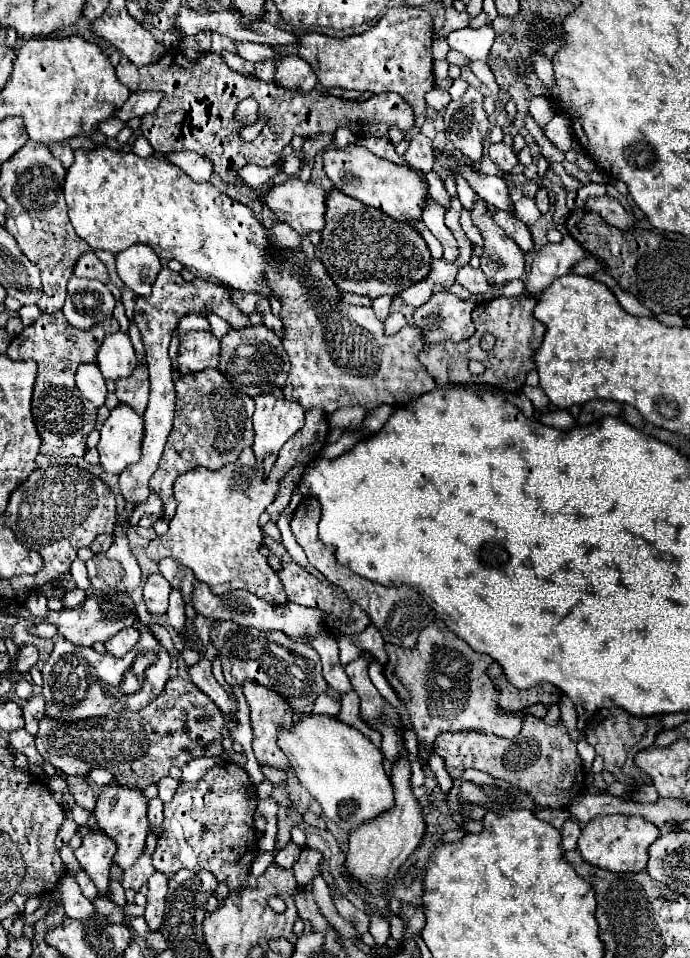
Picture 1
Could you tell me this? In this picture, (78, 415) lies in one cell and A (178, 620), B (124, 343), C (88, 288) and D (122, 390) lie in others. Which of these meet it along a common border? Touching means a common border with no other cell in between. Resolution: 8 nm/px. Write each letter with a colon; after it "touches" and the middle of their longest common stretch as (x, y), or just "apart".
A: apart
B: touches (102, 343)
C: touches (80, 328)
D: apart

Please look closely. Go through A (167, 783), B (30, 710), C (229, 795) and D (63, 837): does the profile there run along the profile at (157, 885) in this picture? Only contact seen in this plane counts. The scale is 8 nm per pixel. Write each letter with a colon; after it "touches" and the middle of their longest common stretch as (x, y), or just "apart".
A: apart
B: apart
C: touches (162, 873)
D: apart

